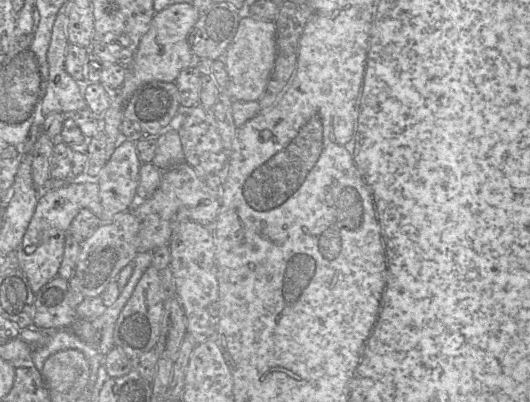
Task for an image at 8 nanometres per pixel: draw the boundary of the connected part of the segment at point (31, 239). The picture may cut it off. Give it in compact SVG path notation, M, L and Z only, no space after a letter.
M69 182L59 188L44 189L40 193L34 215L21 245L16 249L20 269L25 273L35 294L50 280L58 276L64 256L66 231L83 208L91 210L100 218L103 208L97 182Z

